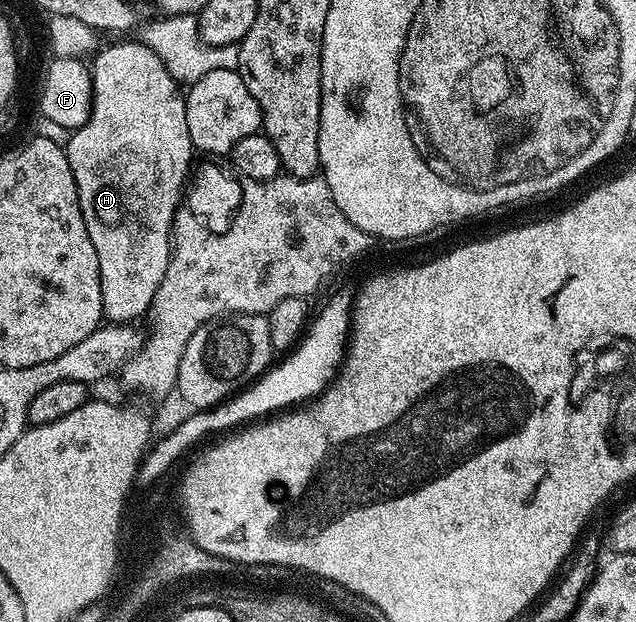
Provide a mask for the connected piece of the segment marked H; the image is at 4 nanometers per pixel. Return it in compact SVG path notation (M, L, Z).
M117 39L114 45L109 45L106 49L101 49L97 53L97 58L91 62L91 72L93 79L93 102L92 109L90 111L89 118L82 126L72 130L68 134L67 140L64 142L63 148L67 155L67 163L71 163L71 175L75 175L75 187L79 191L79 203L81 204L81 210L83 211L83 219L87 223L87 235L91 235L91 243L95 243L95 255L99 255L99 275L101 276L101 312L104 320L109 323L133 323L138 319L136 317L144 318L146 314L153 308L153 300L155 299L155 291L159 291L159 283L163 283L163 275L167 271L167 263L169 262L169 256L173 253L173 220L177 214L179 206L183 201L183 190L187 185L187 178L191 173L191 166L193 157L195 158L195 150L191 143L191 135L187 135L187 111L185 110L185 93L182 86L177 82L172 75L167 71L167 67L163 67L163 59L159 59L159 55L155 51L151 51L151 47L142 45L140 40L133 39L133 41L123 41L127 39Z

